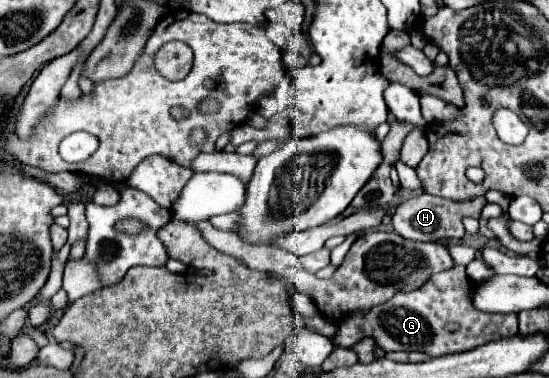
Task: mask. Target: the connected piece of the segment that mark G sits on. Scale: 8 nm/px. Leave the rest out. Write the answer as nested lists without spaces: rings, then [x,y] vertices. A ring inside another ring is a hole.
[[[454,266],[452,270],[434,274],[424,286],[414,292],[398,292],[382,306],[370,310],[370,314],[348,318],[342,322],[334,334],[336,348],[350,348],[364,336],[372,336],[386,352],[404,350],[404,352],[424,352],[428,356],[446,356],[468,352],[478,346],[484,346],[494,340],[510,338],[518,334],[518,316],[516,314],[484,314],[470,306],[470,300],[464,290],[466,266]]]

